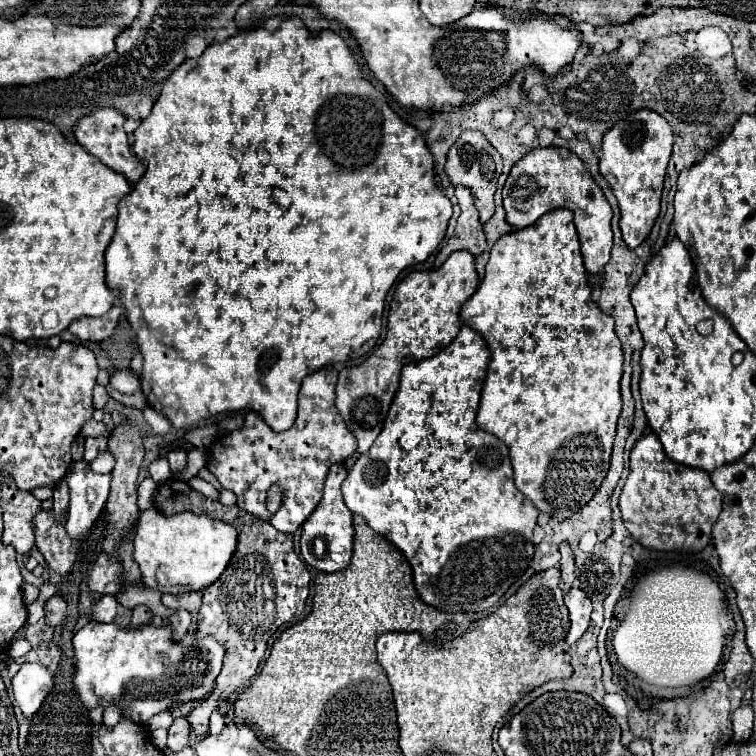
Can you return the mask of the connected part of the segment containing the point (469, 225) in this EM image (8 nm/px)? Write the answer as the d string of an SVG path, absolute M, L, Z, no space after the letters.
M456 186L456 198L458 198L462 214L456 222L454 236L448 240L448 244L438 254L438 262L444 262L444 258L456 250L468 250L470 254L478 256L486 248L486 238L484 238L482 224L478 220L478 210L474 206L470 190L464 186Z

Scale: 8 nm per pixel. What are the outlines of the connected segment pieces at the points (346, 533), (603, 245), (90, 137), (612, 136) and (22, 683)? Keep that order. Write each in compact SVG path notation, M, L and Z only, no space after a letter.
M334 464L334 468L328 470L326 482L324 482L324 496L314 510L302 524L302 538L300 538L300 548L302 548L302 558L306 560L308 566L322 570L322 572L338 572L344 570L350 562L352 556L352 540L354 540L354 528L352 528L352 512L346 508L340 492L340 484L346 478L346 468L340 464Z
M546 146L546 148L536 148L536 150L528 152L522 160L518 160L514 164L510 176L506 178L506 184L502 190L502 200L504 200L506 220L514 228L532 226L540 216L544 216L546 212L558 210L558 208L572 210L574 224L576 224L576 230L580 236L586 270L590 274L596 274L610 260L612 208L610 208L604 192L600 190L600 186L592 180L590 172L584 168L584 162L572 150Z
M100 108L98 112L92 112L90 116L84 116L82 120L78 120L74 124L74 136L76 136L76 142L82 144L82 148L88 154L92 154L100 162L104 162L108 168L124 174L130 184L136 184L140 180L140 176L144 176L144 164L134 156L134 152L128 144L128 136L122 130L124 120L126 118L120 112L114 112L114 108Z
M650 110L630 114L626 120L610 128L602 140L600 174L610 184L618 200L622 240L630 250L636 250L646 240L660 214L662 182L672 156L672 140L672 128L668 122Z
M42 664L20 666L18 674L12 678L12 690L24 716L32 716L42 706L52 686L54 686L54 678L50 670L44 668Z

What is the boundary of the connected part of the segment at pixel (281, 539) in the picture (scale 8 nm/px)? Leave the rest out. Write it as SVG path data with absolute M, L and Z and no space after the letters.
M168 478L166 482L158 484L154 498L154 508L164 516L174 516L180 512L206 514L238 530L236 552L222 576L202 590L204 596L198 610L196 636L212 636L226 648L224 666L220 676L216 678L216 688L188 714L192 730L196 734L208 734L210 714L252 680L270 636L280 626L292 622L292 618L304 612L306 598L310 594L310 574L308 568L294 554L292 534L278 532L270 522L258 520L258 516L252 516L250 512L242 512L236 510L236 506L224 506L220 502L214 502L192 490L184 480L176 478Z

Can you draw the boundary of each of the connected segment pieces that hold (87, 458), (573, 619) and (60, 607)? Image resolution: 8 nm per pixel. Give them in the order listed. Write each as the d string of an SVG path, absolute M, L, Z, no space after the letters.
M86 438L86 452L84 452L84 462L94 462L98 454L106 452L106 438Z
M572 586L564 596L564 604L568 606L570 612L570 632L566 636L566 644L574 646L590 626L592 602L578 586Z
M58 596L50 598L46 604L46 622L50 626L58 626L66 620L66 602Z

